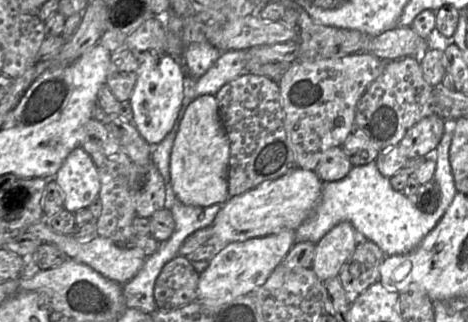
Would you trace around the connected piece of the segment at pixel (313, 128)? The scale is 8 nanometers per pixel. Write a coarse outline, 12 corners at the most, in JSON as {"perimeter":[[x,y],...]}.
{"perimeter":[[370,53],[293,62],[278,82],[298,168],[353,132],[390,60]]}

